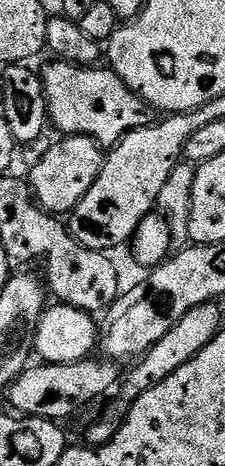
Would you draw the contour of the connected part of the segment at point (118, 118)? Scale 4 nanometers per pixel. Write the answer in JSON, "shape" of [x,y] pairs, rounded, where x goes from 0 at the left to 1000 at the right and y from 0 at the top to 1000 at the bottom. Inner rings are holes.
{"shape":[[[240,131],[209,152],[182,155],[204,193],[204,242],[227,266],[276,279],[280,292],[382,290],[436,305],[440,315],[484,320],[578,281],[671,270],[693,240],[622,210],[511,152],[453,139],[351,144],[342,135]]]}

